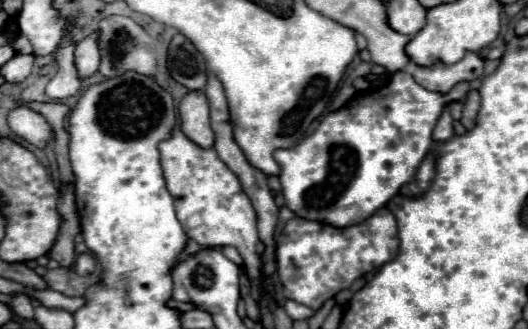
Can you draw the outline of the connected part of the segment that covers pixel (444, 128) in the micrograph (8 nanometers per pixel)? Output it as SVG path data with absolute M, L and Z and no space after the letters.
M445 108L445 112L441 114L441 118L439 118L439 122L437 122L437 126L433 130L433 140L439 140L439 142L449 140L453 134L455 134L453 118L449 114L449 108Z

